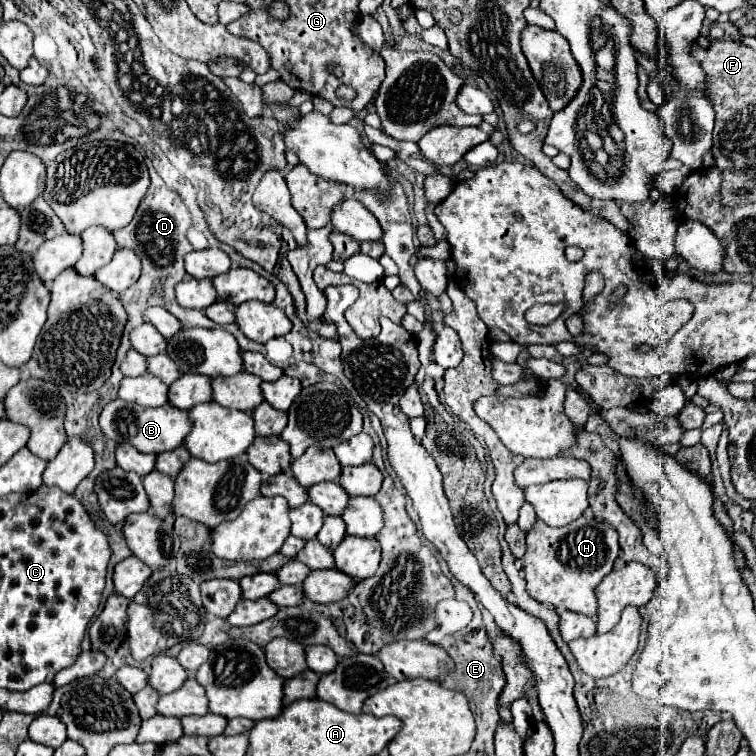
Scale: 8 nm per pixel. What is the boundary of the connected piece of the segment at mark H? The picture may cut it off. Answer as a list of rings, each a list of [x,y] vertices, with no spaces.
[[[581,516],[563,528],[551,528],[537,520],[527,534],[527,552],[523,556],[527,592],[541,604],[595,618],[597,598],[593,590],[611,572],[617,554],[617,532],[605,522]]]

